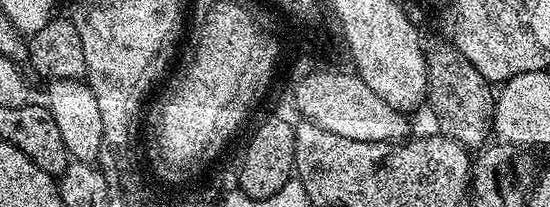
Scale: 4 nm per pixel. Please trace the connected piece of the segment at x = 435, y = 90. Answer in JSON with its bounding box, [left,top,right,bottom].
[427,49,494,151]

